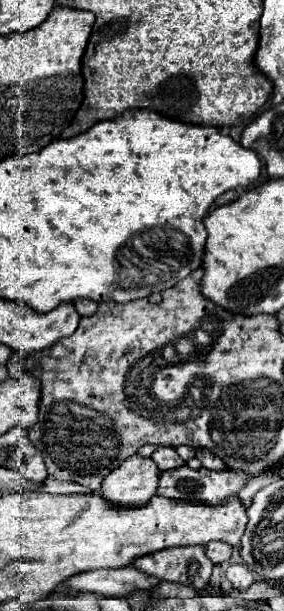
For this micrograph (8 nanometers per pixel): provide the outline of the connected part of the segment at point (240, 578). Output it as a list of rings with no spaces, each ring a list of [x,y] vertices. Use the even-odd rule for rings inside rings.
[[[229,566],[225,574],[235,590],[247,590],[255,582],[255,576],[247,566]]]

